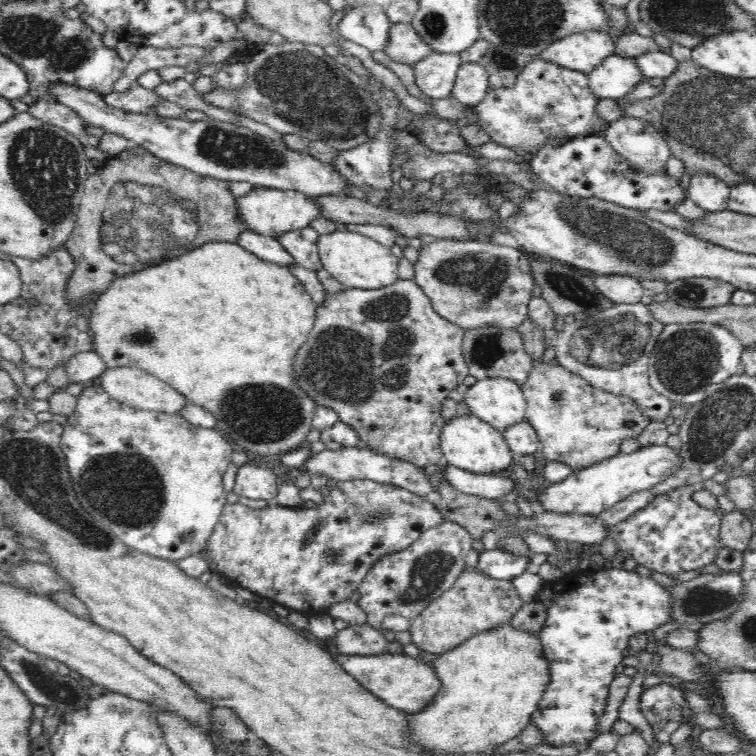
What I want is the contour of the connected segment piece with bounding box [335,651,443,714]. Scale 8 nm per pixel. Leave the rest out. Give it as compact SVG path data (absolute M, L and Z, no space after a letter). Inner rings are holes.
M384 651L378 655L360 656L338 653L335 661L350 676L354 676L364 688L376 694L382 702L388 703L392 708L408 713L417 713L426 705L429 705L443 685L436 676L431 663L426 663L419 659L406 655L388 653Z

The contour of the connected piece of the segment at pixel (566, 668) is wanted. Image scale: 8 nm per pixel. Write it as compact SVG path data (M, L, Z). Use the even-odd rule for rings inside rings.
M605 567L599 571L593 572L571 572L564 575L564 577L553 583L548 583L542 587L542 590L538 593L536 598L537 602L540 602L542 606L546 608L546 622L544 627L540 630L539 637L541 640L542 650L546 660L549 660L550 669L550 684L545 688L541 699L539 700L537 710L533 712L531 716L531 723L537 726L537 729L543 734L543 740L545 744L549 746L568 746L568 744L574 744L574 742L587 742L594 740L598 734L598 720L600 716L604 714L604 708L606 708L606 698L608 698L608 690L610 690L610 682L614 680L616 676L616 666L622 662L622 659L626 656L626 647L628 645L629 638L636 633L653 632L660 626L672 622L672 609L671 609L671 592L666 588L654 581L652 577L644 577L638 574L636 571L628 571L620 568Z

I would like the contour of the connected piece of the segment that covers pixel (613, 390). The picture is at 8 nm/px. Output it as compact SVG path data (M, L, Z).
M541 296L530 299L528 310L527 319L542 329L544 346L553 346L555 348L555 362L560 366L581 376L594 388L599 388L616 396L629 396L638 405L640 412L652 421L662 422L670 415L670 410L675 404L668 397L656 392L649 383L649 370L647 369L649 354L657 343L658 335L662 332L665 324L656 320L650 314L647 304L641 301L636 304L613 304L610 308L602 310L602 312L588 315L586 319L568 319L561 331L556 330L554 327L556 314Z

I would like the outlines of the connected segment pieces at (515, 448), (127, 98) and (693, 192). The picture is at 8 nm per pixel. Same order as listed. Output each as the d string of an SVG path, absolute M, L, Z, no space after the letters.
M527 420L509 426L503 432L503 437L512 454L520 460L523 460L523 457L527 455L538 453L542 448L535 428Z
M136 86L125 90L124 92L112 91L102 95L103 101L114 108L120 110L146 114L150 112L151 106L154 106L160 99L153 89L143 86Z
M698 172L691 177L688 197L707 212L720 212L729 208L730 186L714 175Z

